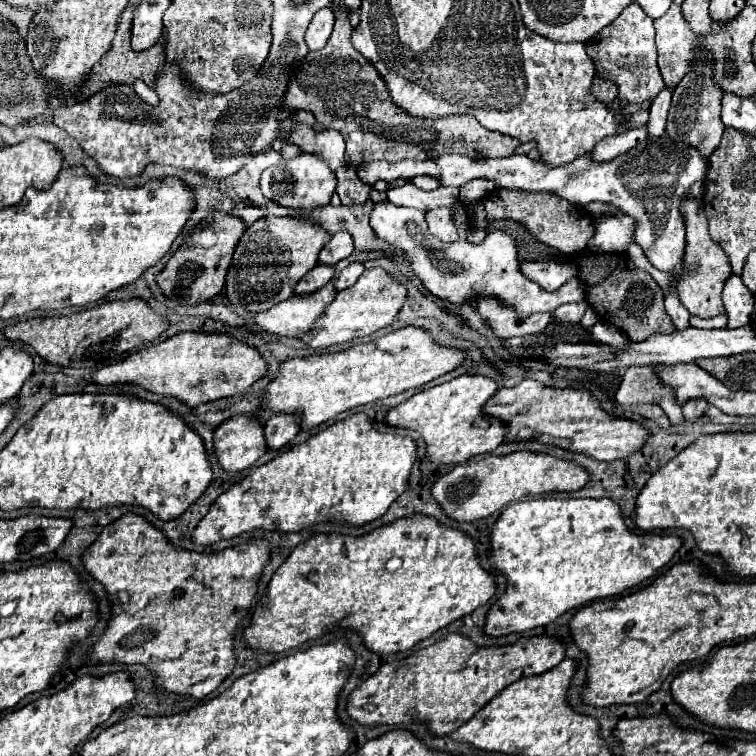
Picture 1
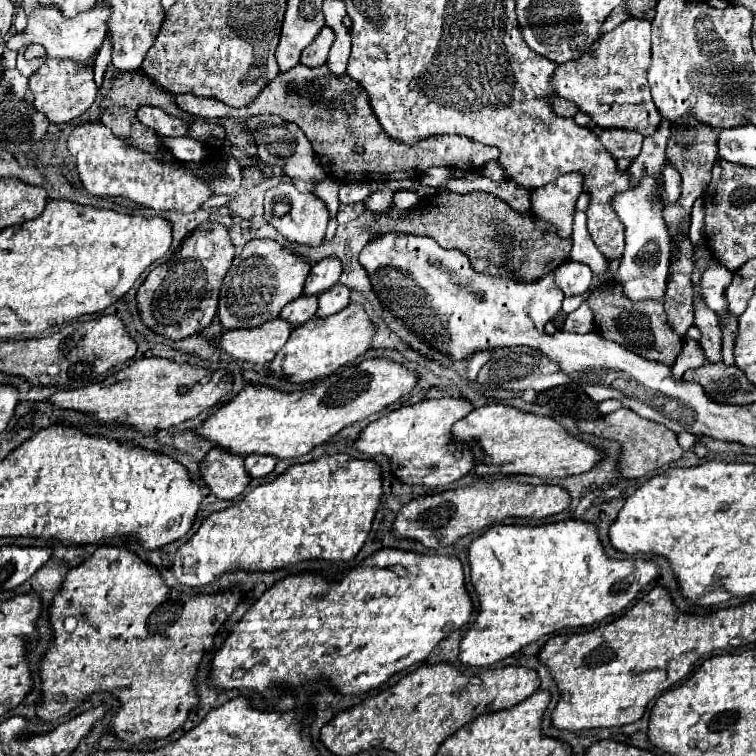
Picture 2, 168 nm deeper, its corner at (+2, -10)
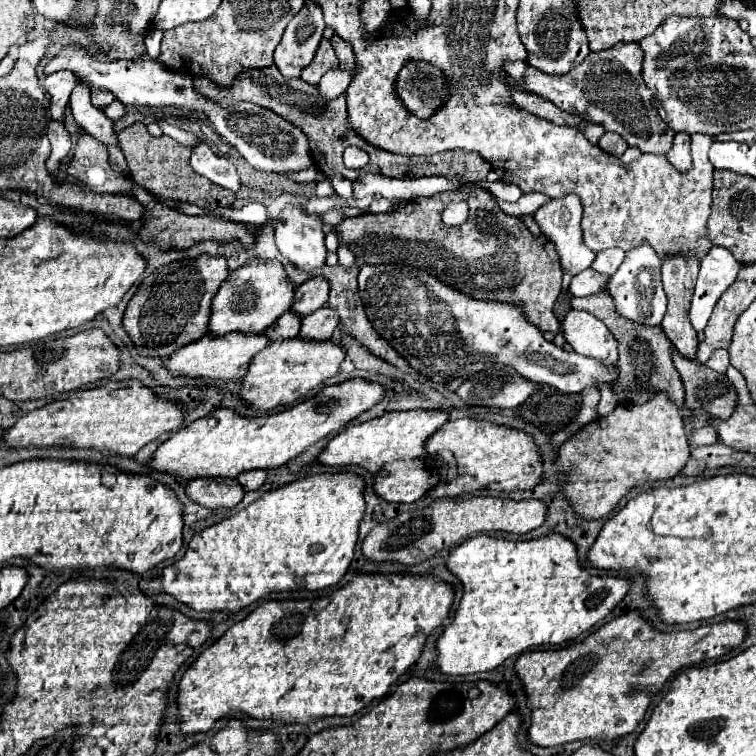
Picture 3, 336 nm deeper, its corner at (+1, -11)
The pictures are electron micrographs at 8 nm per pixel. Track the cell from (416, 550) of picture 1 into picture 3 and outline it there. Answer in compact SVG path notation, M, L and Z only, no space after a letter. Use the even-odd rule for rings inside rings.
M355 575L345 587L331 593L331 601L325 609L313 611L307 601L265 601L261 603L247 619L235 623L221 639L217 639L211 647L207 647L183 673L179 687L177 687L177 717L181 723L181 735L193 737L195 733L205 733L213 727L217 719L227 717L229 713L241 713L253 719L271 719L279 727L301 723L311 725L323 717L351 717L363 707L367 707L373 699L379 699L387 693L387 689L417 661L425 639L435 627L441 627L449 619L449 609L453 603L453 587L449 583L439 581L437 577L423 577L423 575Z

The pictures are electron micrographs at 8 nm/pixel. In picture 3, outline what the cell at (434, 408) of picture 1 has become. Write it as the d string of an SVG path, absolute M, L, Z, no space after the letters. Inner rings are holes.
M391 411L367 423L343 429L317 455L317 463L329 467L363 467L373 475L373 491L381 499L389 503L415 503L437 485L437 477L433 477L423 463L423 445L427 437L433 435L445 421L447 413L443 411Z

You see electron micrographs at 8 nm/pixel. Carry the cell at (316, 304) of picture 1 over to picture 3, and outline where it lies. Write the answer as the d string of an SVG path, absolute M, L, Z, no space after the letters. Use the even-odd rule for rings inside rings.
M231 333L225 337L211 337L203 335L197 343L189 343L187 347L181 347L165 361L165 369L173 377L207 377L213 381L239 381L247 373L249 361L269 345L269 339L265 335L243 335L243 333Z

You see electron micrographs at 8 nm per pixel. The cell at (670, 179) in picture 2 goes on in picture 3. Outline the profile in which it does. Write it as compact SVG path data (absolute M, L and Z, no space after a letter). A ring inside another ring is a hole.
M675 133L675 143L673 143L673 149L669 151L667 159L669 159L669 163L671 163L675 169L679 169L679 171L691 169L689 145L691 145L691 135L689 135L689 133Z

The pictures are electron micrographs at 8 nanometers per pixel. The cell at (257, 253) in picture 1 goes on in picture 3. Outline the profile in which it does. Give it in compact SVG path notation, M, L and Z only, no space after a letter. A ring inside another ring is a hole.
M253 261L237 271L231 271L223 285L219 287L215 299L211 301L211 319L209 319L209 335L223 337L229 333L245 333L245 335L261 335L265 331L267 339L293 339L299 335L301 319L293 315L293 285L289 283L285 269L279 261ZM287 311L287 313L285 313ZM271 323L273 329L271 329Z

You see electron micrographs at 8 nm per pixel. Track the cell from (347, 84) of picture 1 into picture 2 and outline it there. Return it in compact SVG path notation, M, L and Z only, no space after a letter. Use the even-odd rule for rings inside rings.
M298 64L284 74L278 74L258 94L258 98L244 108L232 108L216 98L200 98L194 94L176 96L176 102L182 106L182 110L186 106L190 114L202 118L246 120L260 114L276 114L286 122L294 122L312 142L326 176L332 176L338 182L390 182L390 178L398 172L402 172L406 178L406 174L416 176L432 166L476 170L486 166L490 160L498 160L498 148L478 144L466 136L440 134L438 138L422 138L422 142L416 142L414 146L402 146L402 142L394 142L394 138L382 130L378 118L374 118L366 90L362 90L348 74L334 78L334 74L326 70L326 64L320 68L306 68ZM360 146L364 148L362 154L356 152Z

